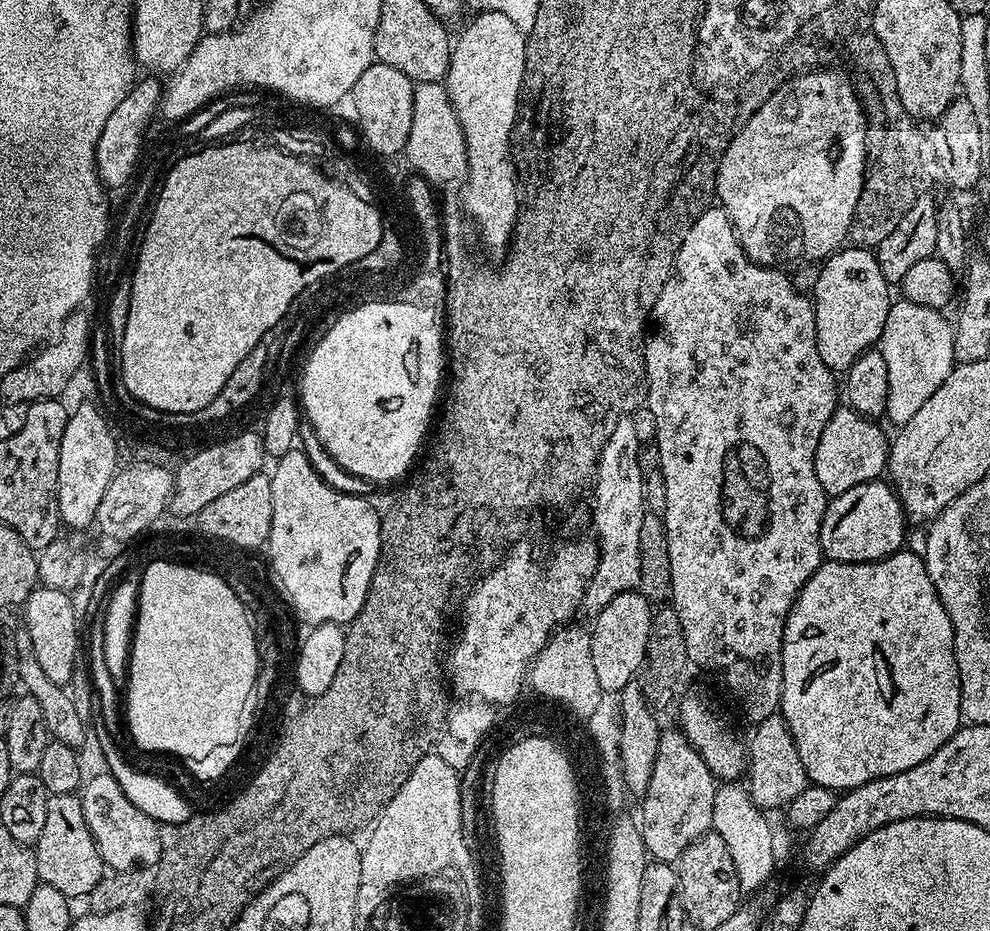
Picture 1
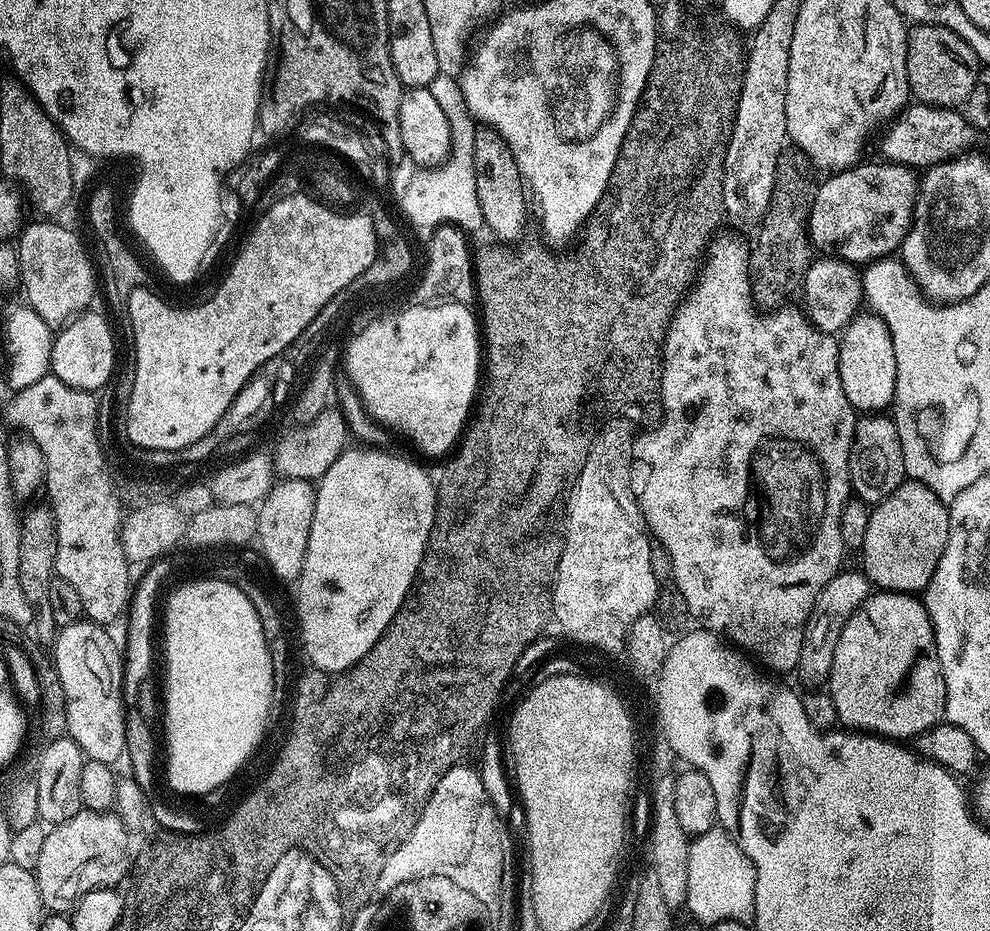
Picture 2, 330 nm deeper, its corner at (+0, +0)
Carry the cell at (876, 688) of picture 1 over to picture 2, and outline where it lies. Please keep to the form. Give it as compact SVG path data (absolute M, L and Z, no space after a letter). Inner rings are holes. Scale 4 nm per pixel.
M876 590L858 605L842 626L826 691L834 702L836 719L845 729L883 736L893 742L908 742L944 720L946 682L938 662L932 623L923 599L907 592Z

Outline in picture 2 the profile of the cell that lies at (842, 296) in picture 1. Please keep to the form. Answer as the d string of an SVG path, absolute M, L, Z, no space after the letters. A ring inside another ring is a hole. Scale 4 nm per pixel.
M858 314L839 333L838 374L850 406L860 414L880 414L896 398L896 355L886 322L875 314Z

